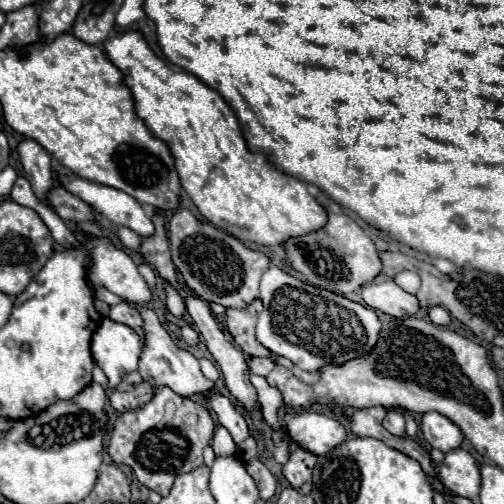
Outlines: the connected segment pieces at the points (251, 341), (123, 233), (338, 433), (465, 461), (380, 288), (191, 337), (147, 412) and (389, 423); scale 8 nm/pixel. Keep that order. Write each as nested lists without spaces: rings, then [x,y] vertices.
[[[253,304],[237,310],[237,308],[227,308],[225,310],[225,326],[229,334],[233,336],[233,342],[249,356],[269,356],[275,362],[275,356],[259,344],[255,336],[255,324],[257,324],[257,310]]]
[[[119,226],[119,228],[117,228],[117,236],[119,236],[119,240],[123,242],[125,248],[131,248],[131,250],[137,252],[137,248],[139,248],[139,240],[141,240],[139,234],[135,234],[131,228]]]
[[[289,412],[285,422],[293,442],[315,456],[325,456],[347,438],[347,430],[339,420],[319,412]]]
[[[455,448],[445,454],[445,460],[439,464],[437,478],[441,484],[455,496],[475,498],[479,494],[479,466],[475,458],[461,448]]]
[[[391,280],[367,284],[361,296],[369,308],[389,314],[393,318],[407,318],[407,316],[417,314],[419,310],[419,302],[415,300],[415,296],[407,294]]]
[[[185,324],[185,326],[181,328],[181,340],[183,340],[187,346],[197,346],[197,344],[199,344],[199,334],[197,334],[197,330],[195,330],[193,326]]]
[[[161,388],[145,406],[127,410],[115,420],[107,452],[115,464],[129,466],[149,490],[167,496],[179,474],[193,472],[203,464],[203,448],[209,446],[213,432],[215,424],[207,408]]]
[[[395,410],[387,412],[387,416],[383,420],[383,426],[385,426],[385,430],[389,430],[395,436],[403,436],[405,434],[405,418],[403,418],[403,414],[399,414]]]

